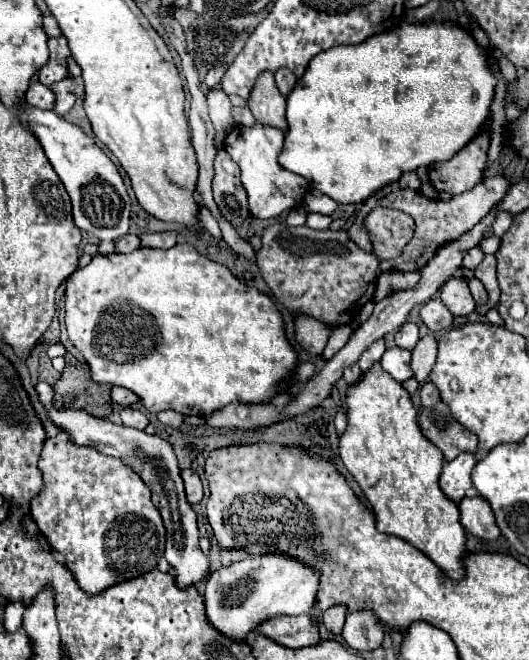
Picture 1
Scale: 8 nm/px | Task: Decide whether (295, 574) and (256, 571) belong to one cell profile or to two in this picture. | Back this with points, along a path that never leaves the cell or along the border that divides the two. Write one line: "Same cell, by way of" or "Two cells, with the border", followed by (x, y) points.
Same cell, by way of (276, 579)

